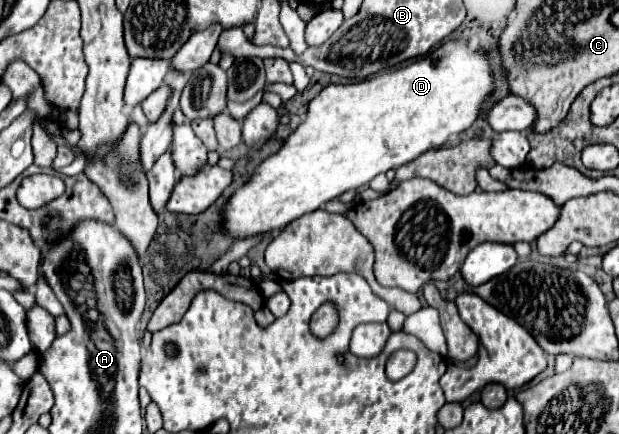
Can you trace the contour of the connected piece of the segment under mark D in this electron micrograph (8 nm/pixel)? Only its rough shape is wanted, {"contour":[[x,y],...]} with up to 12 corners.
{"contour":[[462,37],[324,87],[230,197],[284,229],[470,129],[492,57]]}

